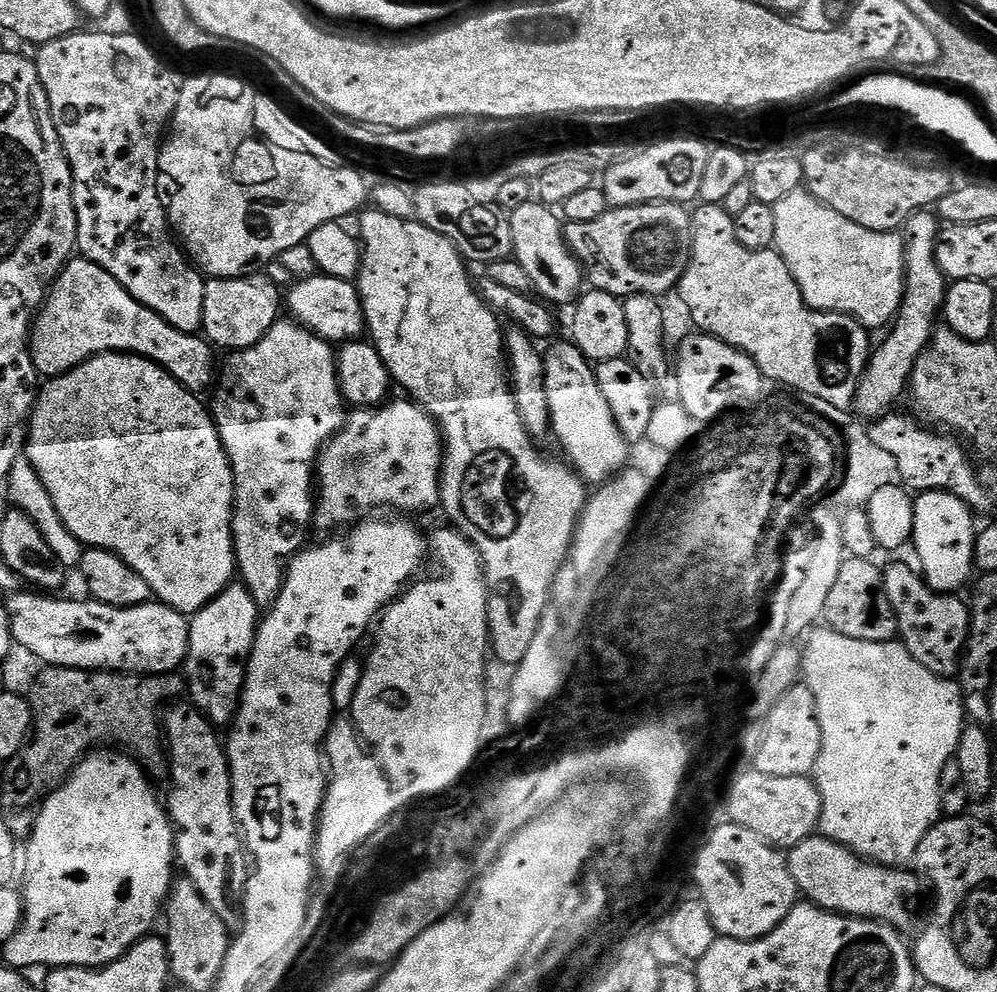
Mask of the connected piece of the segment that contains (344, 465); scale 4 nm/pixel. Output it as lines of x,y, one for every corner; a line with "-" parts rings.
403,399
353,411
356,413
345,419
344,427
320,449
314,465
319,503
321,500
328,508
397,508
400,514
424,512
440,504
440,474
445,453
440,429
419,404

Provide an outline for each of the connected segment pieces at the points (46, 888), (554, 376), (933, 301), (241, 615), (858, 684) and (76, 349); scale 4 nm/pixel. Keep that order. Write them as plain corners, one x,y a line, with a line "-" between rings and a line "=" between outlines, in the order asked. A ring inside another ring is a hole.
92,750
87,753
72,769
64,783
48,793
46,799
39,805
35,813
36,825
32,828
32,837
28,840
28,857
22,860
22,876
24,872
24,923
19,932
14,934
2,945
3,963
17,970
26,968
107,968
118,958
125,956
139,941
153,931
156,919
161,919
165,901
172,890
174,875
172,864
176,860
176,833
172,826
172,817
168,815
167,807
162,803
162,796
156,793
154,785
148,781
144,773
145,765
139,759
125,754
120,750
=
565,342
554,345
552,353
547,353
544,368
546,398
549,399
547,419
552,422
552,432
560,439
571,467
592,486
611,480
629,463
630,442
610,412
610,402
606,402
602,386
598,386
595,367
575,344
=
913,214
908,217
906,225
906,241
904,243
904,302
900,307
900,311
891,325
892,333
888,336
888,341
884,345
879,345
878,351
869,359
868,370
864,373
864,377
858,381
858,387
854,397
854,408
861,412
861,417
872,416
871,418
879,418
893,411
892,403
899,398
900,395
905,395
906,389
909,387
912,379
912,372
916,368
924,351
928,349
932,342
934,333
938,328
938,321
941,319
944,310
944,295
948,293
949,281
936,264
936,241
938,239
938,220
935,215
920,216
921,214
=
233,582
202,611
191,617
188,625
188,659
184,661
182,669
186,677
186,692
192,695
191,703
199,708
213,725
228,726
236,719
236,711
240,709
240,696
244,693
244,673
248,670
247,659
252,655
252,644
256,640
256,629
261,616
261,609
256,607
254,598
243,583
=
827,626
818,628
811,633
813,636
809,638
808,645
805,643
802,648
804,654
802,680
803,683
807,684
810,694
814,694
816,717
820,720
820,729
822,730
822,750
814,773
823,808
820,815
819,831
827,839
846,846
856,855
863,856
865,860
885,866
907,865
904,864
907,860
908,863
915,861
916,851
922,838
926,838
928,831
942,819
940,779
948,761
955,757
956,748
960,745
960,736
964,732
966,723
964,693
961,692
960,685
955,679
939,676
926,666
922,666
922,662
918,662
918,658
914,658
914,654
910,654
908,647
899,639
887,640
886,642
862,642
858,638
846,638
=
73,258
65,264
60,275
52,281
47,297
34,320
30,333
30,351
37,373
44,378
55,378
84,364
92,356
104,352
126,352
144,356
166,369
182,387
197,394
212,380
213,345
191,332
180,332
154,310
142,307
102,266
83,258

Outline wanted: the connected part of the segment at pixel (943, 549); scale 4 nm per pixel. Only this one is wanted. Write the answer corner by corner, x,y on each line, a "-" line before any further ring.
921,492
914,500
914,530
910,541
911,547
916,547
916,556
920,559
919,571
924,580
935,592
941,594
956,594
960,587
973,579
974,561
976,559
976,537
978,527
972,521
973,509
968,507
962,498
958,498
949,492

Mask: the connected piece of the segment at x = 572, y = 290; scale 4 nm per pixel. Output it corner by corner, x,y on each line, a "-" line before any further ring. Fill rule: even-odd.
535,199
526,201
510,212
508,217
510,230
513,232
512,256
526,274
530,274
533,289
549,305
556,304
575,305
586,288
586,272
580,259
568,247
568,239
564,236
565,225
561,217
556,216
551,207
541,204
-
584,271
584,272
583,272
-
585,284
585,285
584,285
-
544,296
545,297
544,297

